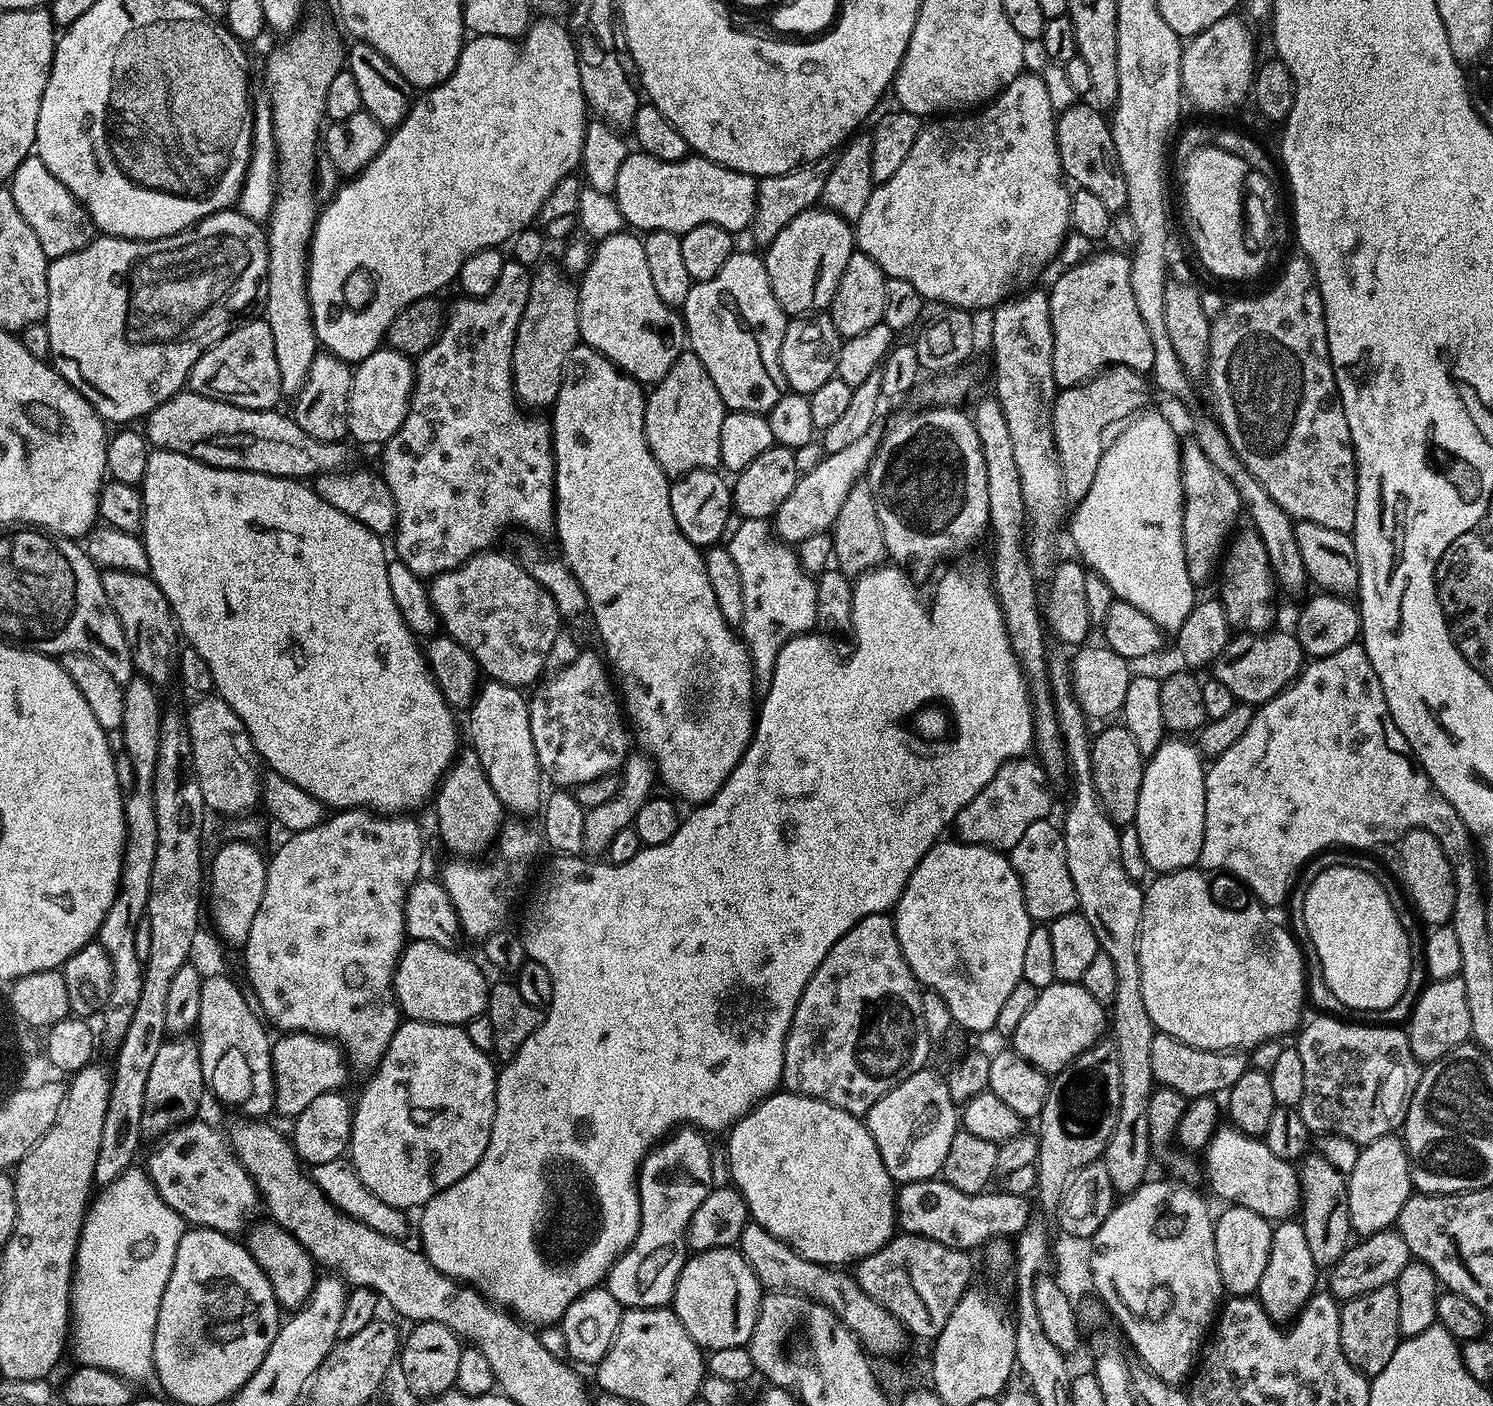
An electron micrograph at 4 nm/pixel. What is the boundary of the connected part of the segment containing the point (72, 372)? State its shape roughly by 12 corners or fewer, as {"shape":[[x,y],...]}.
{"shape":[[239,210],[48,261],[48,356],[109,425],[261,299]]}

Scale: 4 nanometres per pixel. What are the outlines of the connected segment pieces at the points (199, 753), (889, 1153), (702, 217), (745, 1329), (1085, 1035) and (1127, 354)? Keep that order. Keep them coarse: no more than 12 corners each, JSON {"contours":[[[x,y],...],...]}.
{"contours":[[[215,694],[186,716],[205,809],[257,807],[262,771],[246,726]],[[925,1066],[866,1117],[900,1184],[939,1177],[958,1131],[948,1081]],[[632,150],[614,195],[625,225],[739,234],[757,177],[704,156]],[[735,1247],[689,1255],[671,1307],[704,1350],[745,1346],[762,1289]],[[1080,982],[1039,989],[1011,1051],[1055,1074],[1106,1032]],[[1097,251],[1048,301],[1057,389],[1151,373],[1132,261]]]}

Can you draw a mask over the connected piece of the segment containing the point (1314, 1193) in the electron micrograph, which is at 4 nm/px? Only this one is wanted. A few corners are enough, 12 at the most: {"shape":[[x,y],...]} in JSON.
{"shape":[[1299,1161],[1298,1219],[1317,1269],[1350,1246],[1346,1176]]}

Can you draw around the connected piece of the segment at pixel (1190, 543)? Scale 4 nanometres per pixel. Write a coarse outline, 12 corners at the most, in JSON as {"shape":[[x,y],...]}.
{"shape":[[1194,442],[1180,450],[1193,586],[1213,579],[1242,516],[1238,490]]}

